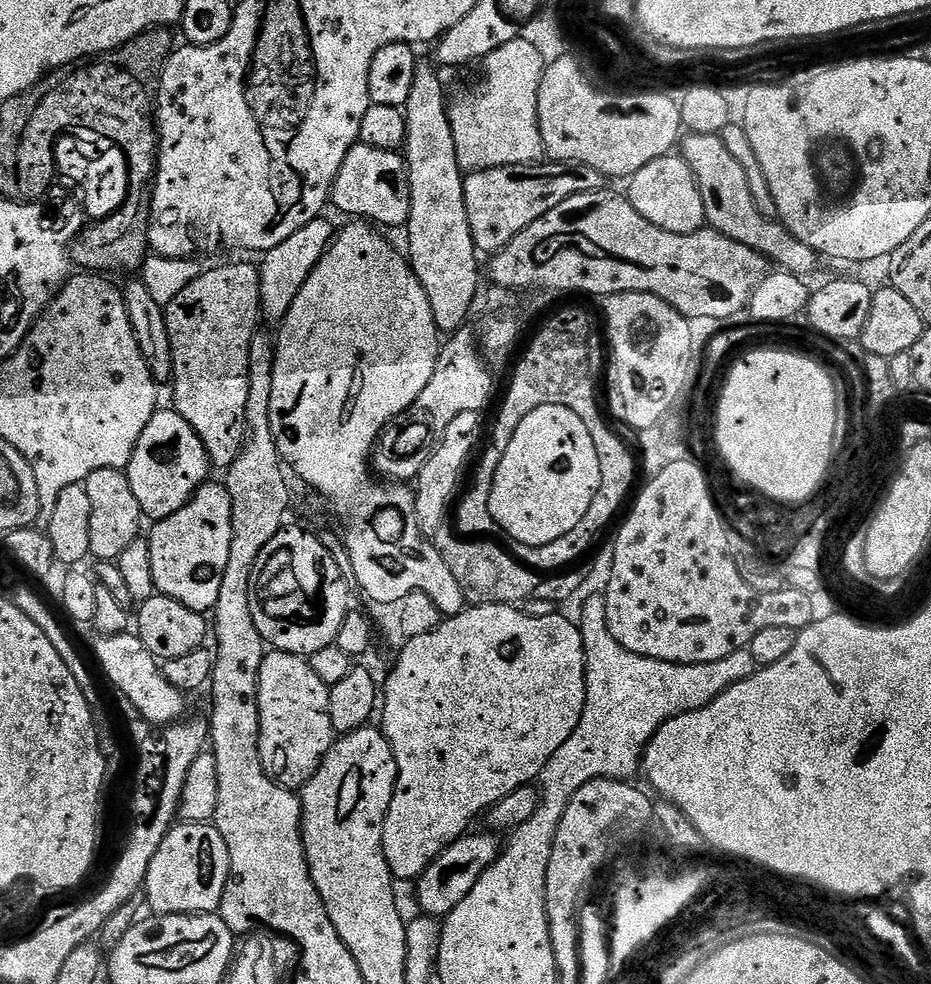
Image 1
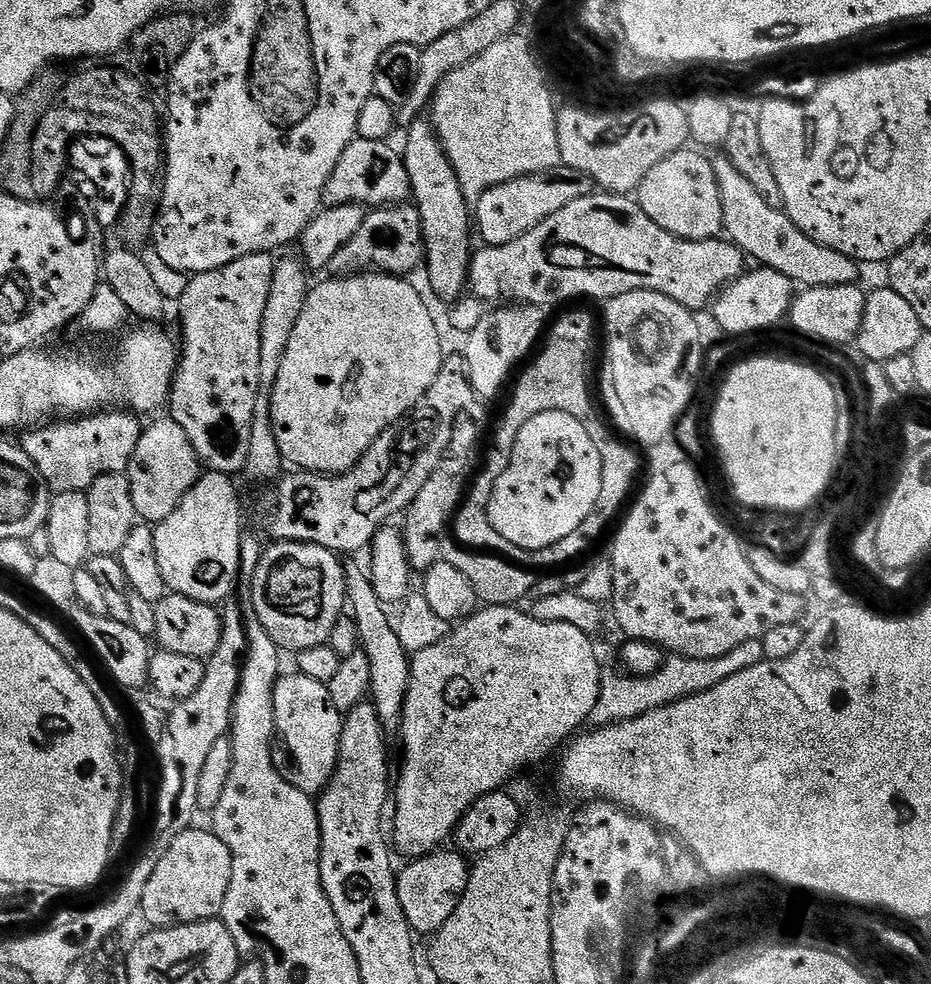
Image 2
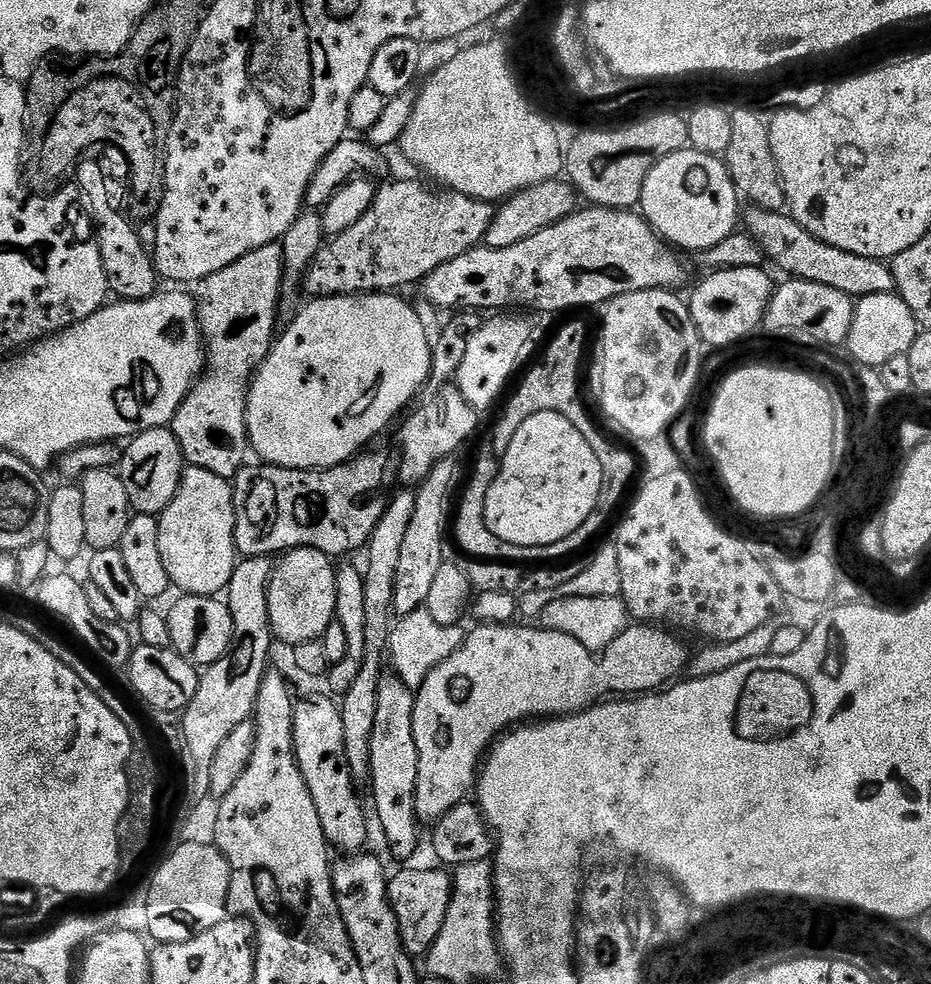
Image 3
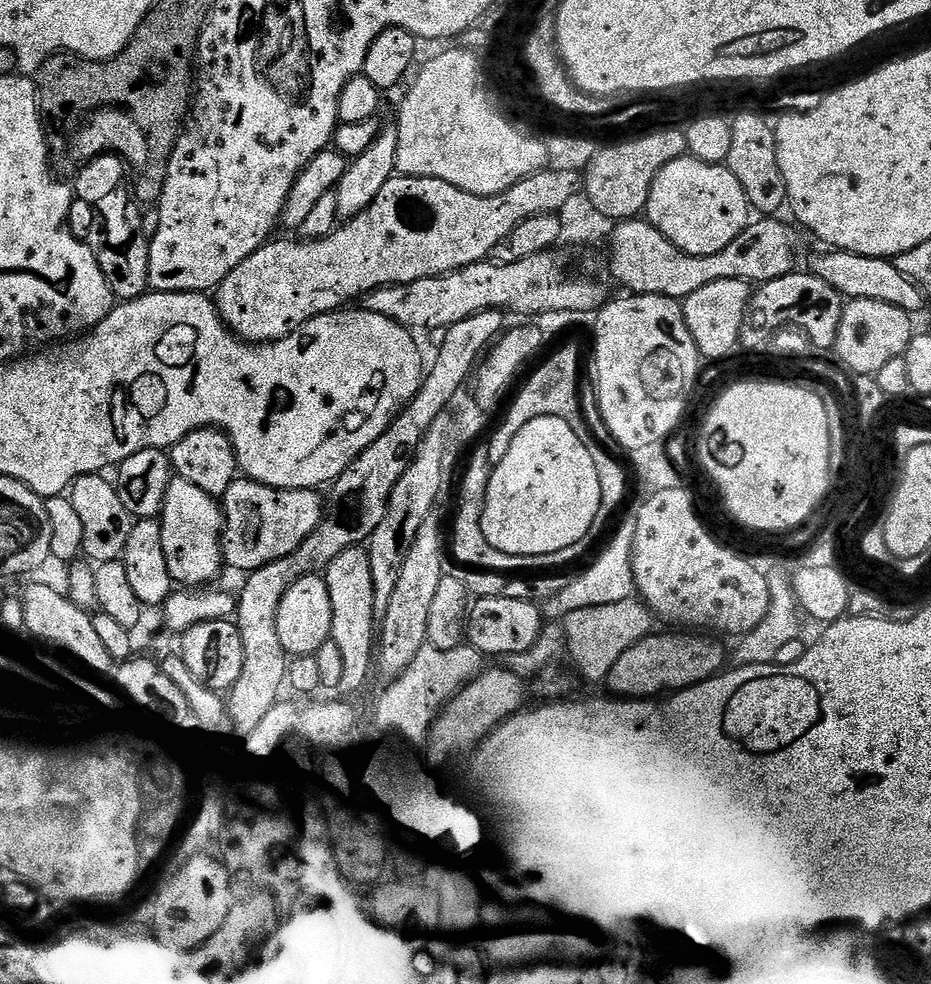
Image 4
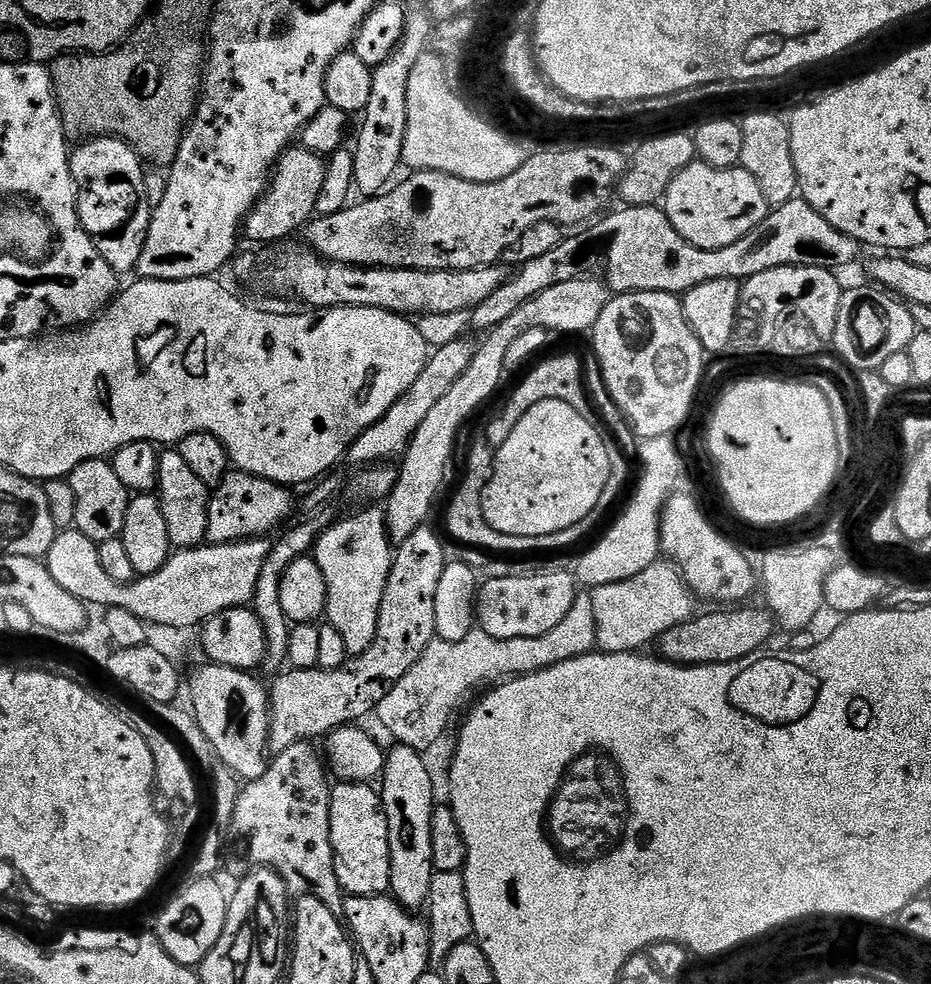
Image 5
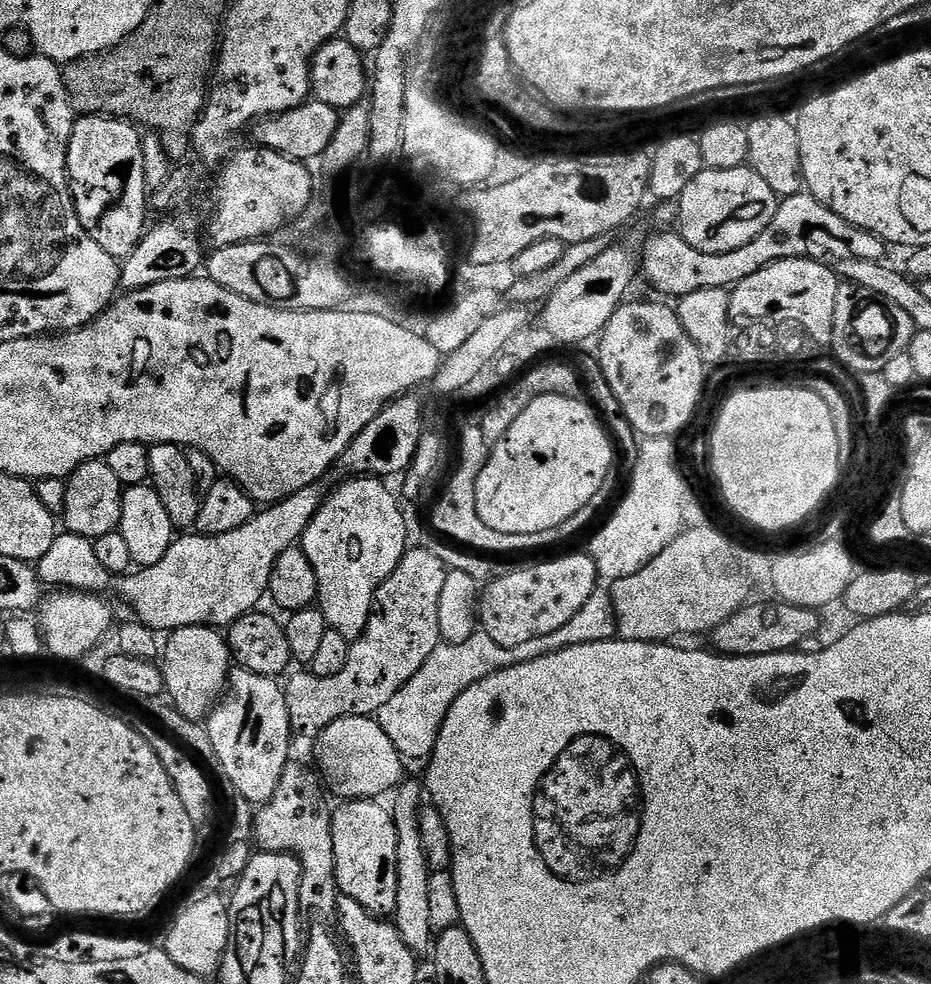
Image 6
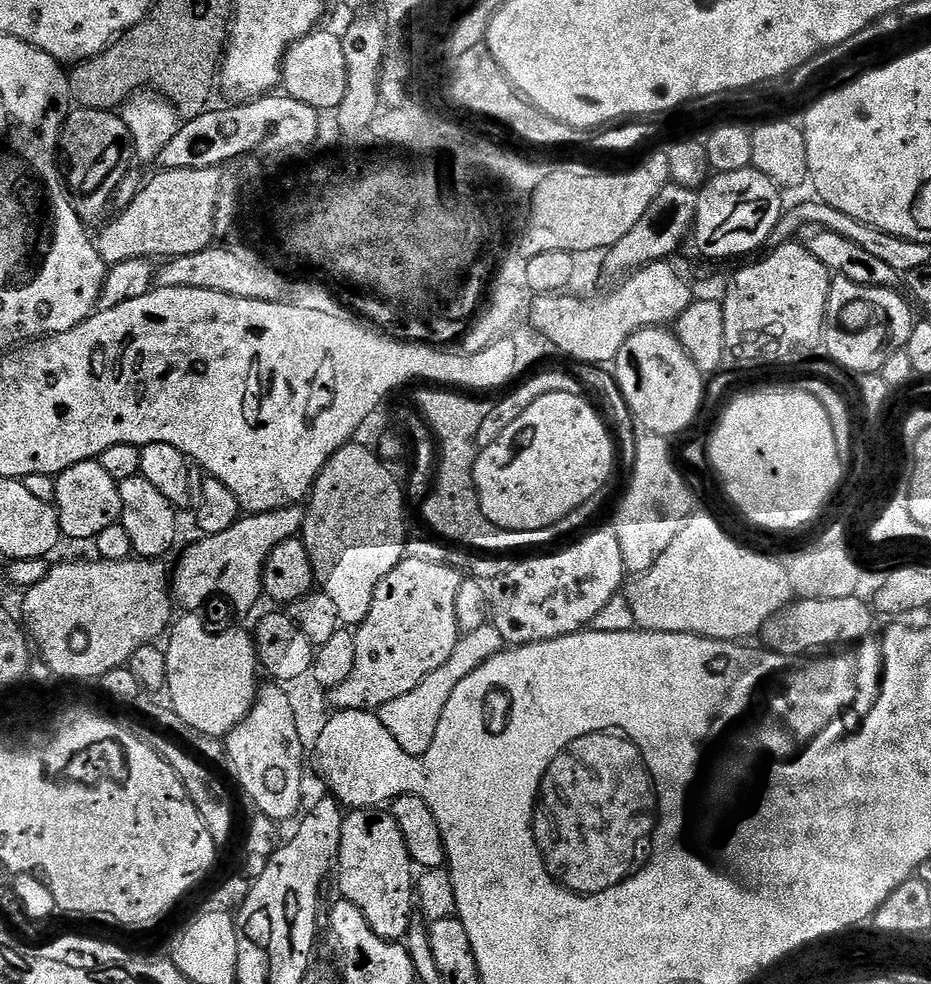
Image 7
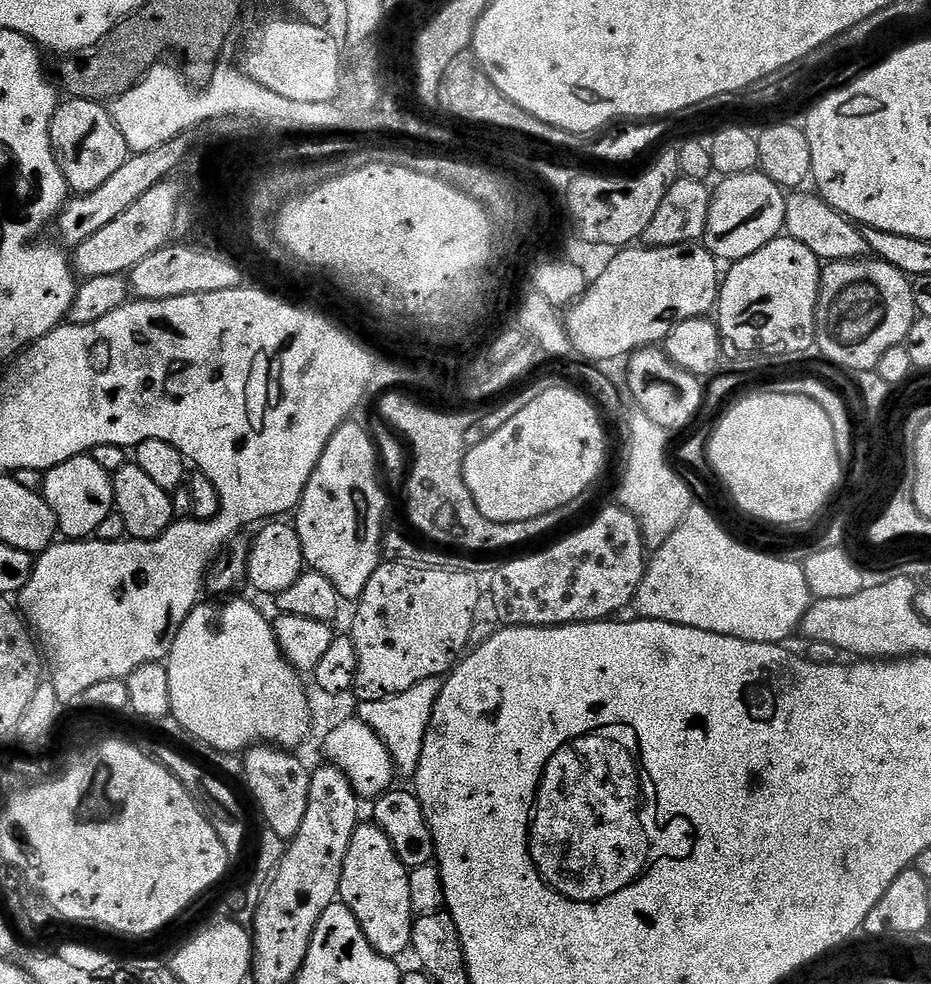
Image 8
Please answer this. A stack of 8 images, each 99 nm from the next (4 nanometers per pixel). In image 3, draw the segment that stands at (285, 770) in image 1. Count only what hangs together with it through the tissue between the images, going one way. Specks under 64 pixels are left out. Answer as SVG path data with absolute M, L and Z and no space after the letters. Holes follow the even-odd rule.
M316 696L294 707L292 737L296 743L296 764L300 767L310 798L318 809L318 818L324 827L324 837L333 849L364 850L368 844L368 816L356 793L357 781L346 754L346 734L342 734L342 714L337 701Z

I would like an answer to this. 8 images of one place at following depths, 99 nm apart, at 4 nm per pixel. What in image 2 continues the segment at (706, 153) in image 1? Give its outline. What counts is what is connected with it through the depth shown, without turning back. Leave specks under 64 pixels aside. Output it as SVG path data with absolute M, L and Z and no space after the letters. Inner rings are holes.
M723 154L717 156L718 158L715 157L712 160L712 169L718 178L720 197L724 207L724 232L727 239L743 250L745 257L752 259L753 256L757 265L778 270L782 274L786 274L786 278L790 278L793 285L803 286L804 288L846 286L847 284L857 283L857 261L850 259L846 254L838 254L838 250L830 250L826 246L814 242L814 238L802 234L802 230L798 230L798 226L794 226L794 222L783 210L766 203L766 198L762 198L762 194L758 194L758 190L754 190L753 184L734 167L727 156Z

